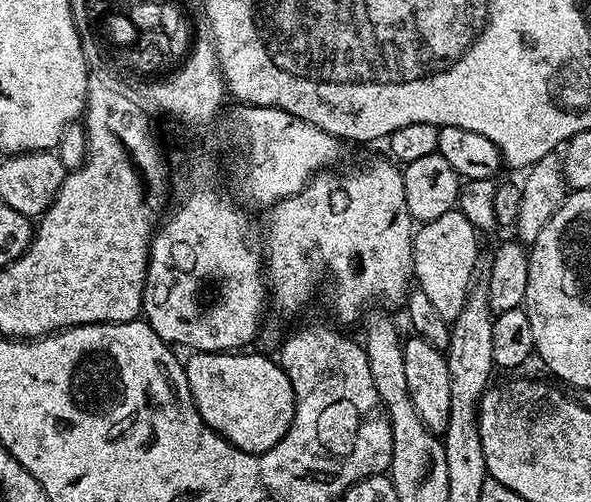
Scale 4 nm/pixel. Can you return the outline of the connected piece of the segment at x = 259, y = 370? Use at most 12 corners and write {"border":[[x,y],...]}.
{"border":[[265,354],[184,359],[199,416],[248,454],[293,419]]}

